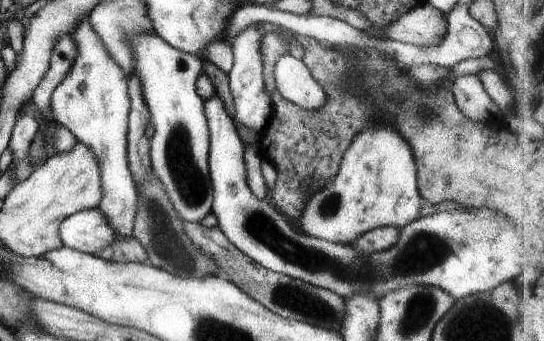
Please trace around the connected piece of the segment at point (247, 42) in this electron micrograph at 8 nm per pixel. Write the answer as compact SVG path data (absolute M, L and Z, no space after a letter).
M266 19L253 25L247 25L239 35L235 35L235 41L230 44L234 55L233 68L227 74L229 87L233 98L235 115L233 119L244 125L247 129L255 131L265 131L272 118L272 99L265 87L265 77L263 75L263 55L261 55L261 41L265 39L263 35L271 32L271 23Z

